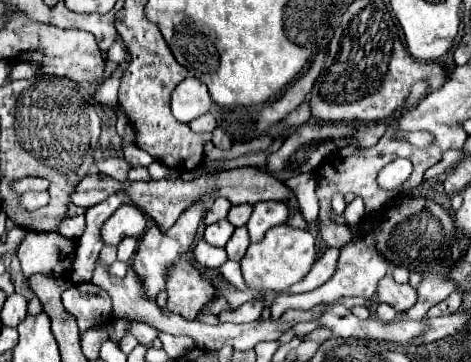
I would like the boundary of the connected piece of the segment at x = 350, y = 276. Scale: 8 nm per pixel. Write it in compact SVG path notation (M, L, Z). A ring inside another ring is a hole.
M366 233L364 237L360 237L358 241L350 241L346 247L342 247L340 259L338 259L338 269L336 273L330 277L330 281L326 281L322 287L310 291L310 293L300 293L300 295L288 295L288 293L280 293L276 297L275 302L271 306L270 312L274 319L280 318L280 313L284 313L286 309L310 309L318 303L334 303L336 299L350 295L350 297L364 297L370 299L376 293L378 281L388 273L390 263L384 255L380 255L380 251L376 249L376 241L374 241L374 233Z

